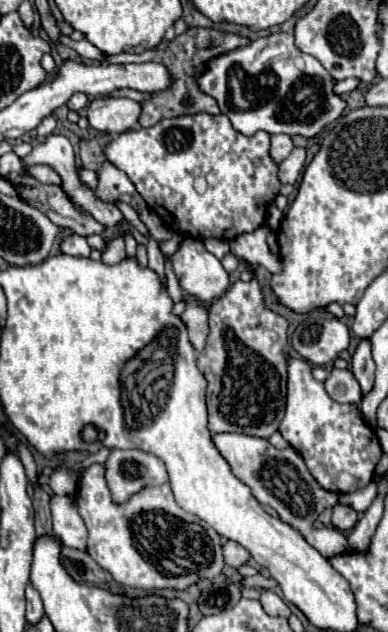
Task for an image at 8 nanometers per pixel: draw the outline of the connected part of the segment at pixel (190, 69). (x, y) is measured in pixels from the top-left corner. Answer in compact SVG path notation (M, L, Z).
M187 28L181 36L173 38L169 42L169 46L165 48L163 56L161 56L161 64L167 66L173 82L167 90L161 92L153 92L149 100L141 102L141 116L139 116L139 124L143 128L153 126L155 122L163 120L163 118L175 118L175 116L183 116L183 114L197 114L197 112L209 112L209 114L219 114L219 106L215 102L215 98L211 98L209 94L205 94L199 84L197 78L207 70L207 64L221 56L227 54L235 48L247 46L251 40L239 34L231 34L231 32L219 32L215 28Z

